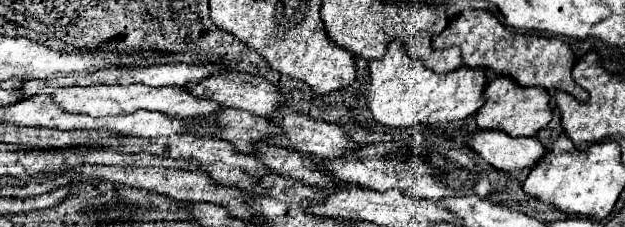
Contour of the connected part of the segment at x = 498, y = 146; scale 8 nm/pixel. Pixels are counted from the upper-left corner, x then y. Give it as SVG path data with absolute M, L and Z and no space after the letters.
M477 131L469 145L495 169L515 173L537 165L545 157L545 147L533 137L509 137L501 131Z

